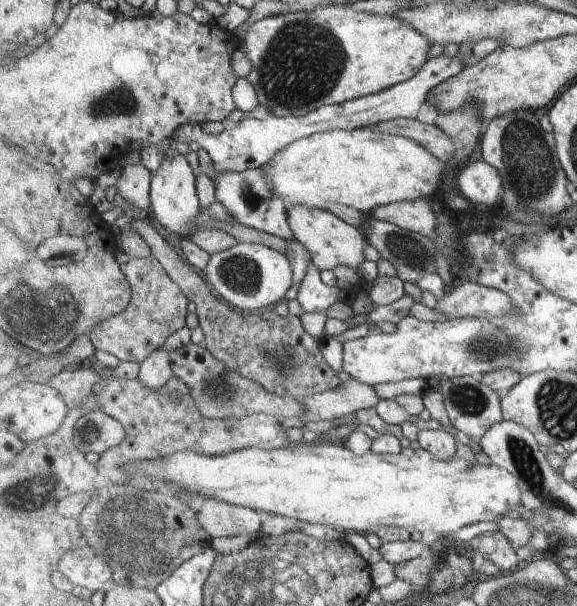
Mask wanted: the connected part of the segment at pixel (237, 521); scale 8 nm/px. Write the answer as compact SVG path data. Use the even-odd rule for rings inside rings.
M209 498L203 501L197 517L203 530L212 539L251 534L257 532L262 525L257 509Z

